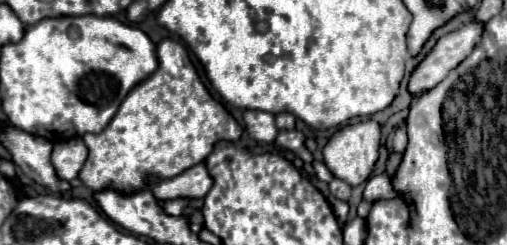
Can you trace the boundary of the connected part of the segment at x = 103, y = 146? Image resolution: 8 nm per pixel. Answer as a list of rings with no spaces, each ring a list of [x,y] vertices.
[[[166,38],[158,44],[156,54],[156,72],[130,90],[112,122],[100,134],[84,136],[90,154],[80,170],[80,180],[94,192],[104,188],[138,192],[142,190],[142,180],[146,176],[174,178],[190,166],[204,162],[216,140],[234,142],[242,134],[238,122],[210,96],[188,50],[180,42]]]

